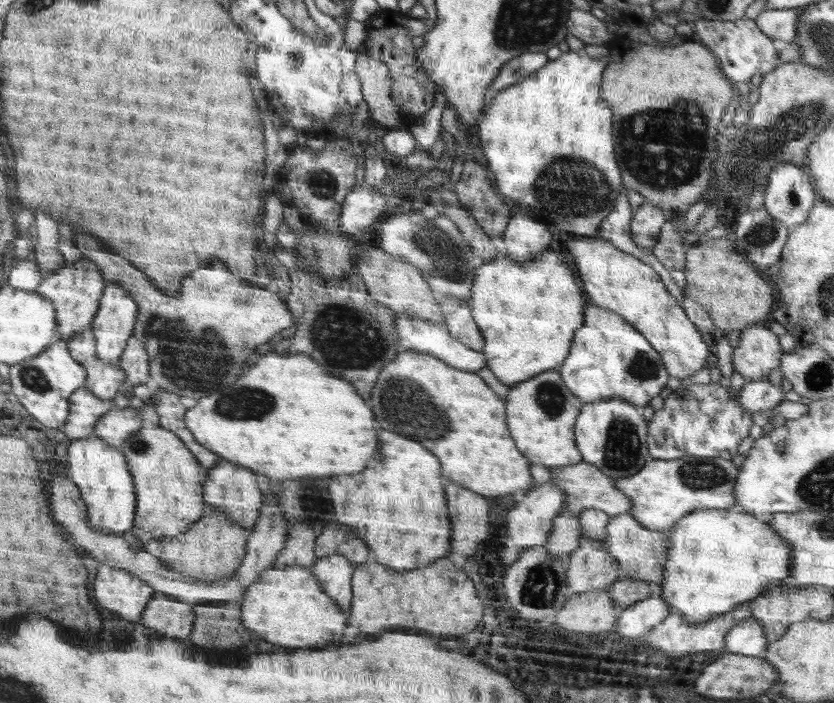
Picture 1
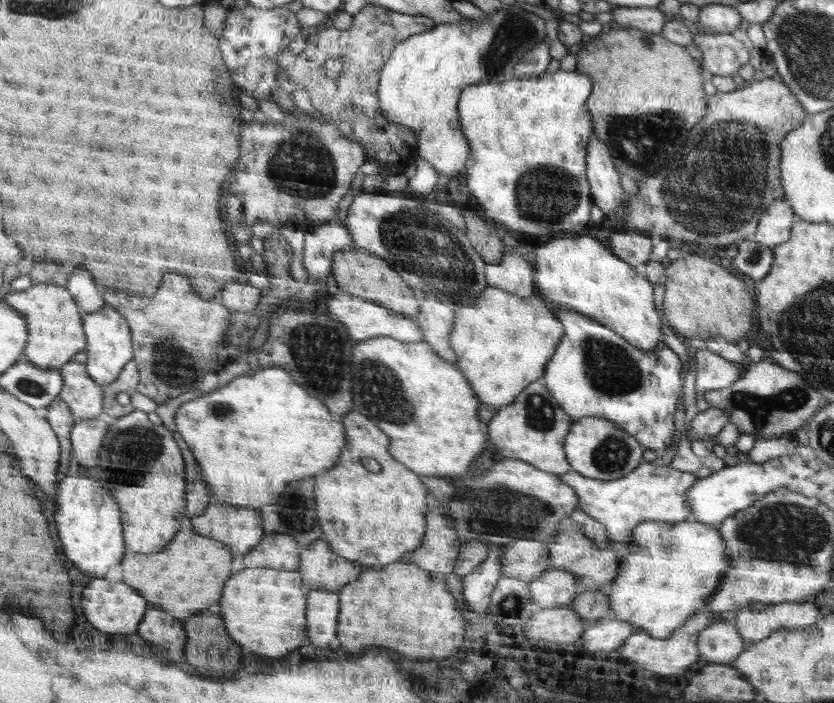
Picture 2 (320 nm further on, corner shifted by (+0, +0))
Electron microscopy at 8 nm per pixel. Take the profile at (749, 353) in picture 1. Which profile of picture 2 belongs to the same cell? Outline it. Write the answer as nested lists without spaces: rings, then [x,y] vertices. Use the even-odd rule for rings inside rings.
[[[696,349],[694,358],[696,359],[697,394],[728,388],[741,378],[745,368],[752,363],[747,355],[743,362],[728,362],[708,349]]]

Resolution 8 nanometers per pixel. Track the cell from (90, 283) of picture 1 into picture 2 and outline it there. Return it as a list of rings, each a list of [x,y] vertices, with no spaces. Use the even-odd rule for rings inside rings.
[[[42,282],[33,284],[28,290],[9,292],[2,300],[24,315],[28,321],[29,340],[23,359],[27,359],[36,366],[61,370],[77,353],[85,350],[87,339],[84,316],[78,309],[78,302],[66,286]]]

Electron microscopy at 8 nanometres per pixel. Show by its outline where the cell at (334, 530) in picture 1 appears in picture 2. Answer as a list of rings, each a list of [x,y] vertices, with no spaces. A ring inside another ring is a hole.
[[[323,539],[310,543],[300,551],[300,568],[308,589],[340,592],[340,588],[363,573],[364,567],[356,560],[346,560],[332,554],[330,546]]]

